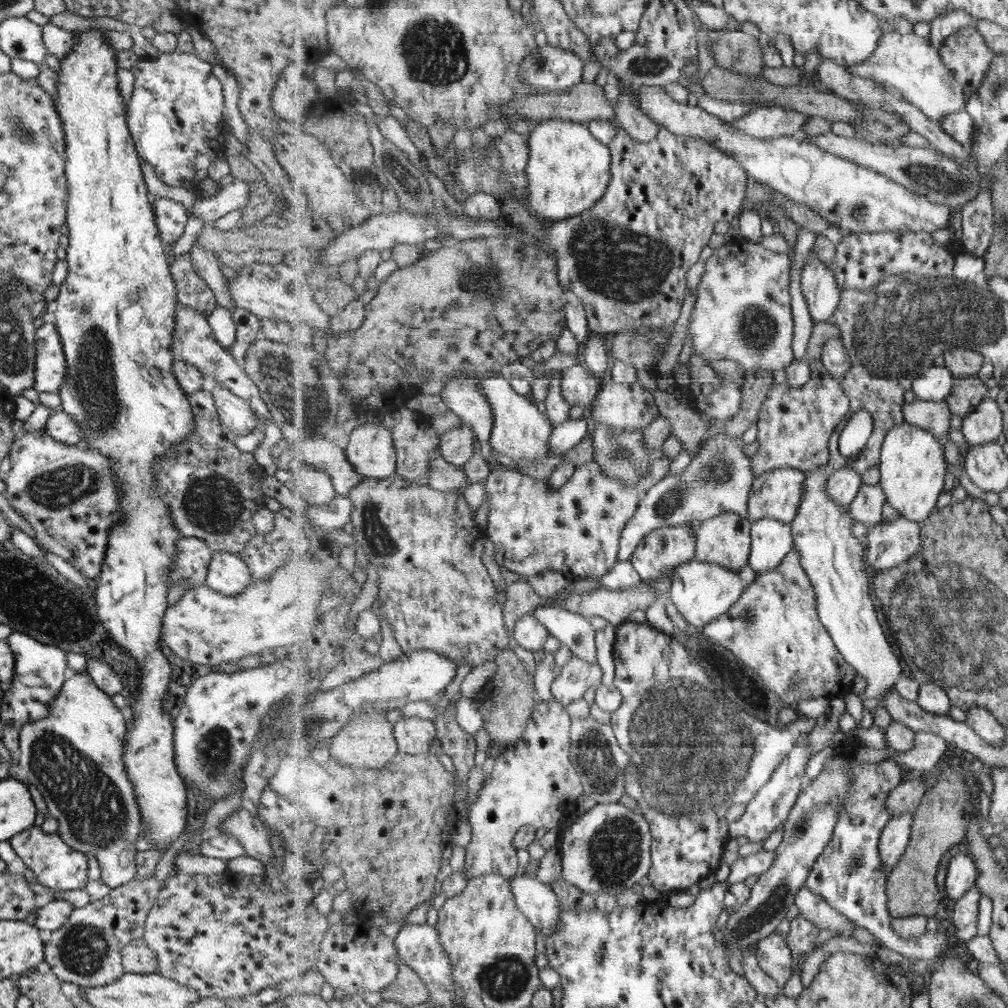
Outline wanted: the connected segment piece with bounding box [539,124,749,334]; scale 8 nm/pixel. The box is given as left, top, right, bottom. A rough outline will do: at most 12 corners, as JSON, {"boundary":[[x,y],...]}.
{"boundary":[[622,126],[612,181],[543,222],[591,334],[673,327],[749,208],[712,140]]}

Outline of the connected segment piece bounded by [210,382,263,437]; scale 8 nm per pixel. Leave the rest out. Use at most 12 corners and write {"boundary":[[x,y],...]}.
{"boundary":[[212,382],[220,422],[233,436],[263,427],[252,408]]}

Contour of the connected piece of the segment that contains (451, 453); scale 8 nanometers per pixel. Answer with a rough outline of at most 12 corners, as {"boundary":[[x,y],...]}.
{"boundary":[[462,422],[440,436],[440,454],[461,468],[479,452]]}

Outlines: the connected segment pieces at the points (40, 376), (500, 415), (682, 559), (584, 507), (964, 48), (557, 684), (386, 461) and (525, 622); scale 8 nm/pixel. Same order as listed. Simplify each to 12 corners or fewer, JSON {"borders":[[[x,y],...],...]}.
{"borders":[[[47,319],[34,332],[33,390],[57,393],[67,376]],[[482,377],[492,448],[513,460],[553,455],[555,425],[510,380]],[[697,529],[652,530],[630,560],[645,581],[695,560]],[[576,466],[560,489],[499,468],[485,480],[499,566],[605,576],[642,497],[632,487]],[[973,23],[940,55],[969,100],[997,53]],[[573,654],[551,684],[564,705],[601,685],[603,668]],[[383,421],[360,422],[346,447],[364,477],[397,470],[392,430]],[[533,612],[522,616],[513,634],[516,644],[541,650],[550,630]]]}

